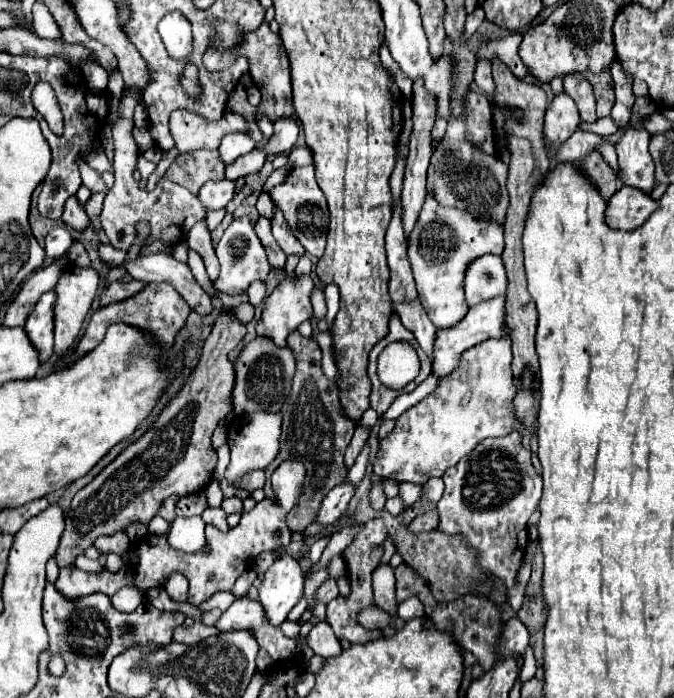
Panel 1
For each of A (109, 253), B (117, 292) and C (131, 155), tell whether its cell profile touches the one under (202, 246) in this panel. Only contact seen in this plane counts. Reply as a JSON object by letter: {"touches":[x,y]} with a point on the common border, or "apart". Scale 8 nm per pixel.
{"A":"apart","B":"apart","C":{"touches":[192,226]}}

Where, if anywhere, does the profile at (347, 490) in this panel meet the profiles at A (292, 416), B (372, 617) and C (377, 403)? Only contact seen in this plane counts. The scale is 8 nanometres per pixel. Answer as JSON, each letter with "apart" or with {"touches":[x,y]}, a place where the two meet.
{"A":{"touches":[326,496]},"B":"apart","C":"apart"}

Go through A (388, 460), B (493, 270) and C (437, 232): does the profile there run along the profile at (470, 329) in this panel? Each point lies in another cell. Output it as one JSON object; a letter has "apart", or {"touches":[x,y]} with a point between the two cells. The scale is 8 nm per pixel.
{"A":{"touches":[472,347]},"B":{"touches":[487,299]},"C":{"touches":[456,323]}}

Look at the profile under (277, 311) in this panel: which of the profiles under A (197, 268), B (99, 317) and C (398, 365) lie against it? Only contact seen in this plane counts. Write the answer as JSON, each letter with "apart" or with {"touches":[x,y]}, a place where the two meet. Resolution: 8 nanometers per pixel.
{"A":"apart","B":"apart","C":"apart"}

